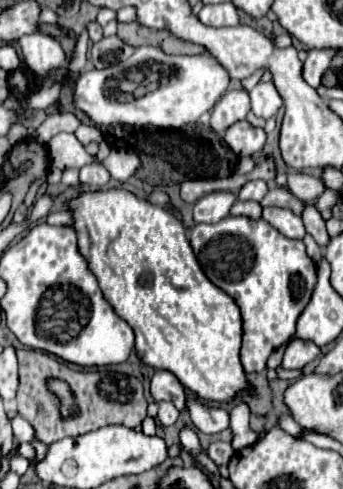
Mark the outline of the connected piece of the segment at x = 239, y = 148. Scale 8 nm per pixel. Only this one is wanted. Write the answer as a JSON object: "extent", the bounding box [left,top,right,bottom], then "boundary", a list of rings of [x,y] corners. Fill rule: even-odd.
{"extent":[224,121,266,155],"boundary":[[[236,121],[224,133],[224,141],[236,155],[254,155],[266,143],[266,133],[260,127],[252,127],[248,121]]]}

